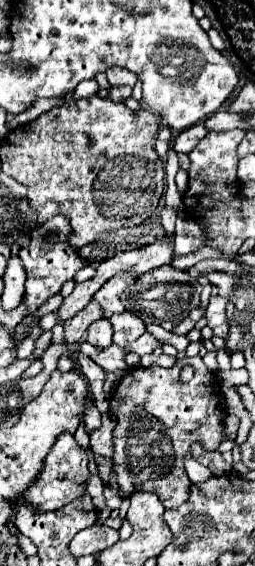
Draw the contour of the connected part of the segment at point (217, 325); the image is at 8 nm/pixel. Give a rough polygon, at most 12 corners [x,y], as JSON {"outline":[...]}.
{"outline":[[213,295],[205,313],[209,327],[223,341],[229,323],[227,299]]}

